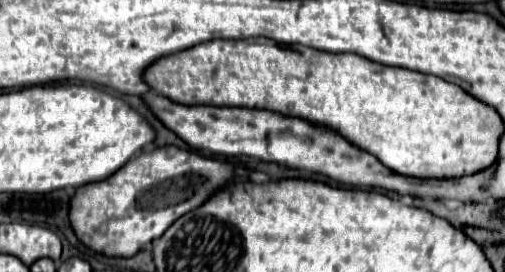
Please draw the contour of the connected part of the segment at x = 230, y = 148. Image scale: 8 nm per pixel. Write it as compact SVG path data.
M149 92L143 96L151 112L181 140L185 140L195 150L209 150L213 154L225 156L251 156L263 162L275 162L289 168L303 168L321 172L337 182L353 186L381 186L387 190L397 190L403 196L431 196L439 198L437 178L407 178L397 172L387 170L377 158L365 154L363 150L349 146L341 136L333 136L319 126L311 126L299 118L283 118L278 112L251 110L249 108L217 108L217 106L183 106L171 102L165 96Z

